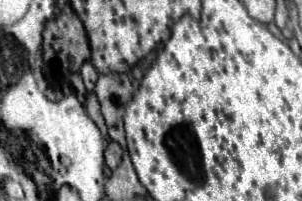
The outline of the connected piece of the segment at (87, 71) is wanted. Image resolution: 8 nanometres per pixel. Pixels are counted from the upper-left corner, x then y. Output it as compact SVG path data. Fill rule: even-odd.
M85 61L85 63L83 63L83 67L81 67L81 77L83 77L83 83L85 83L85 87L87 87L87 93L91 93L91 89L93 89L95 83L97 83L97 71L95 71L95 67L91 65L91 61Z

